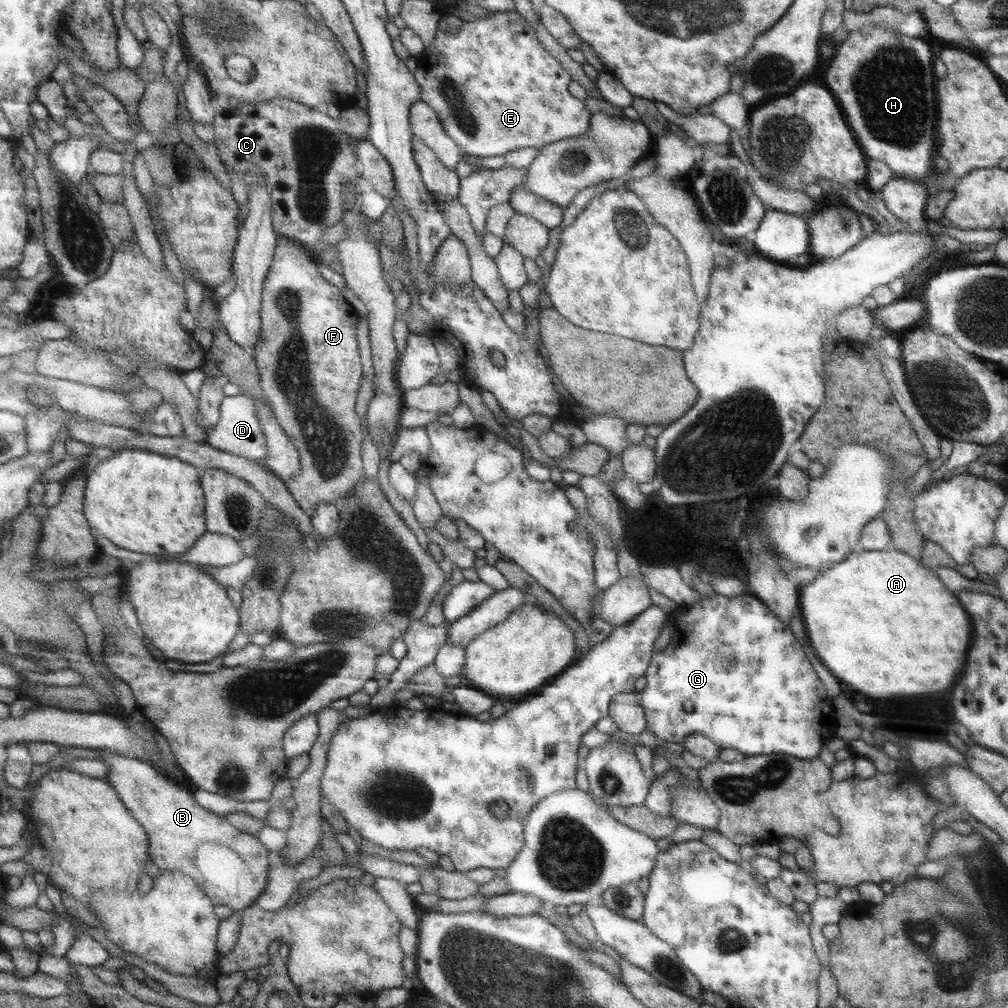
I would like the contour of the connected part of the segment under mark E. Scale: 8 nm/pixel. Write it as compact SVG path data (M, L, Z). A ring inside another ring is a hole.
M516 10L466 21L456 34L439 30L436 46L428 48L418 58L418 64L415 74L422 86L422 101L439 112L448 135L476 156L504 155L519 148L542 148L564 138L588 134L591 112L584 101L570 94L570 74L547 51L536 28Z

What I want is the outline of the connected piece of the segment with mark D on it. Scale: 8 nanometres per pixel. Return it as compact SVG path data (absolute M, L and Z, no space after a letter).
M246 393L236 396L227 396L223 402L223 417L214 431L209 433L209 443L216 448L264 462L270 454L268 435L260 416L257 402Z

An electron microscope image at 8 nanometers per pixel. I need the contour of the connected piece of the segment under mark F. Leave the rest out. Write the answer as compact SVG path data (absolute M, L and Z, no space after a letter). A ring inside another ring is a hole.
M281 234L280 244L274 259L272 268L268 273L263 294L263 317L260 344L258 350L254 353L257 363L262 373L262 384L266 391L266 396L271 400L271 404L275 410L276 416L285 428L285 431L292 437L296 446L300 449L303 458L303 471L299 476L295 476L292 480L288 480L289 489L296 497L296 500L302 505L302 508L311 515L316 514L319 506L323 502L336 502L340 498L348 498L363 480L365 480L366 467L364 458L364 441L365 441L365 424L361 412L358 410L358 399L362 386L364 371L366 368L363 363L362 344L360 343L359 324L362 314L359 310L344 296L343 290L328 282L322 272L320 272L320 263L324 261L318 255L304 246L297 240L292 240Z

